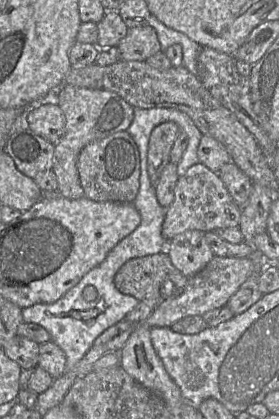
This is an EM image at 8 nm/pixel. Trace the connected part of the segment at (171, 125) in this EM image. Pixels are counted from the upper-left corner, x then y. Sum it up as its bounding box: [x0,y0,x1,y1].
[148,121,179,184]

